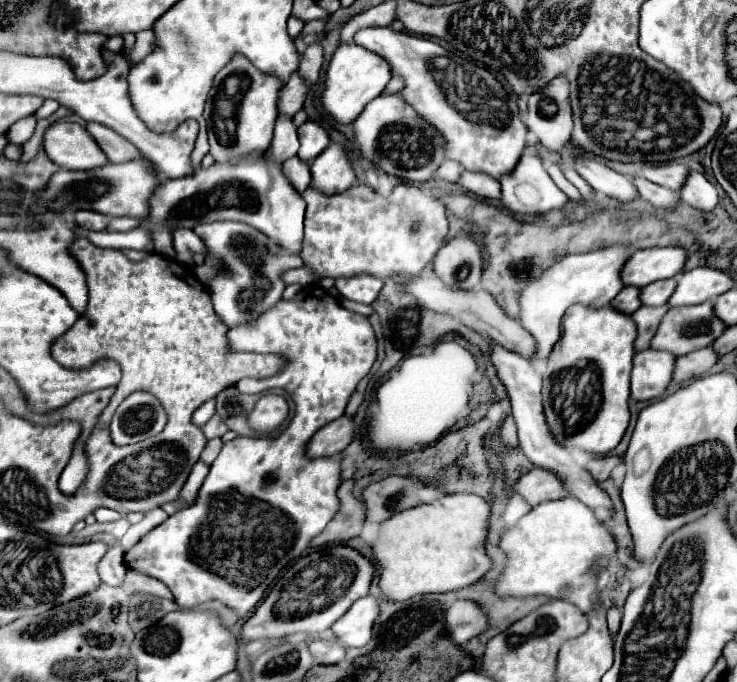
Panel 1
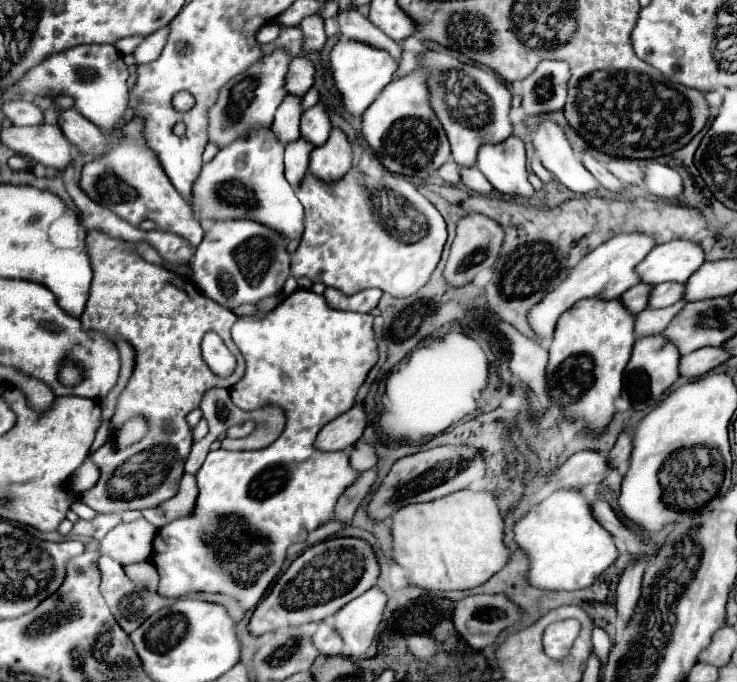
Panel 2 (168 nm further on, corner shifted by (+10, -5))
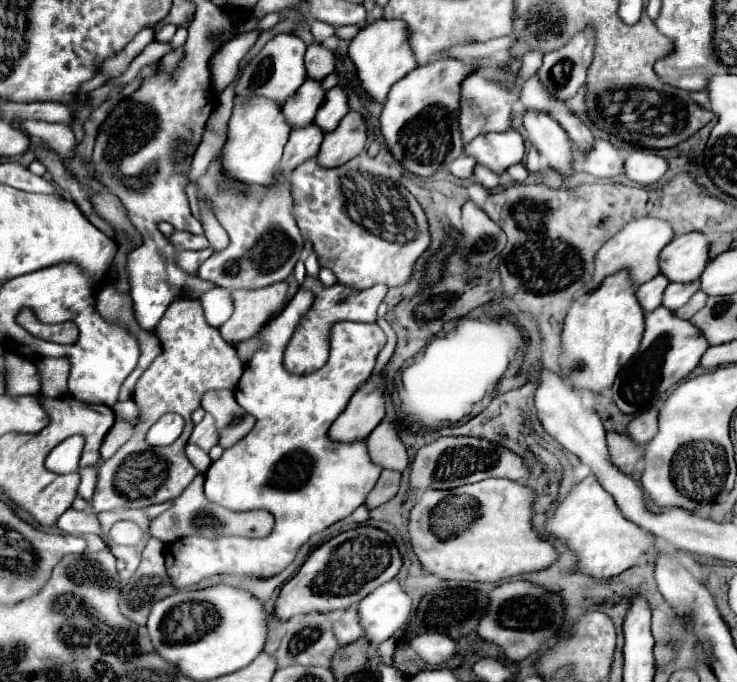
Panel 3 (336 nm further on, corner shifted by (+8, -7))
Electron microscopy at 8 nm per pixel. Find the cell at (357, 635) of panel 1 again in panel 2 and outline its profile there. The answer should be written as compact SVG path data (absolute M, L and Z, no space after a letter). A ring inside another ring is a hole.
M374 586L332 616L332 628L340 634L346 656L352 656L354 660L366 658L364 654L378 634L384 606L386 594Z

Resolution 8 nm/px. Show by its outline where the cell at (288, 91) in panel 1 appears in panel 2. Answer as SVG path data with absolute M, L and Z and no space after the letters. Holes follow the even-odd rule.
M296 56L290 62L288 74L286 74L286 92L292 96L304 96L308 88L314 84L314 66L308 58Z

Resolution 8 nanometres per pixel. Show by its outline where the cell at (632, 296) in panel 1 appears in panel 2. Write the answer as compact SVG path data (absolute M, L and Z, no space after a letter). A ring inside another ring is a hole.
M640 282L640 284L632 286L628 292L624 292L620 296L620 302L628 308L630 314L636 316L638 312L642 312L648 306L648 294L650 294L650 286Z

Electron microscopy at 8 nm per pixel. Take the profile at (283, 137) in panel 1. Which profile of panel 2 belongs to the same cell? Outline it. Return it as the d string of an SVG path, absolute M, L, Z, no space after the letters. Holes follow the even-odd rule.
M286 96L272 122L272 132L284 146L300 138L300 116L302 116L300 102L302 100L296 96Z

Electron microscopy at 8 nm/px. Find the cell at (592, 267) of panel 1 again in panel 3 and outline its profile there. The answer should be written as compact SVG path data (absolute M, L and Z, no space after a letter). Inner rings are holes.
M638 218L638 220L632 220L628 222L618 234L614 234L596 254L594 258L594 278L588 286L594 288L602 282L602 278L622 270L622 268L628 268L630 270L630 276L632 276L632 282L636 286L648 282L650 278L654 278L658 272L660 272L660 266L658 266L658 256L660 256L660 250L674 238L674 230L672 226L666 222L666 220L660 220L660 218Z

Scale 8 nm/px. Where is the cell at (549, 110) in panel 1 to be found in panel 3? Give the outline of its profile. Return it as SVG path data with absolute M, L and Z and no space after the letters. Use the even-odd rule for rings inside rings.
M586 26L562 48L544 54L538 78L542 78L542 84L552 90L556 98L572 98L586 82L586 70L594 58L594 44L594 28Z

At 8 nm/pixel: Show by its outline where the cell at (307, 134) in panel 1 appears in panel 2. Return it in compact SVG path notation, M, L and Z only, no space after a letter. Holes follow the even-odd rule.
M316 104L314 108L310 108L302 114L300 136L306 142L310 142L312 146L320 146L328 140L328 136L330 136L330 118L328 118L324 106Z

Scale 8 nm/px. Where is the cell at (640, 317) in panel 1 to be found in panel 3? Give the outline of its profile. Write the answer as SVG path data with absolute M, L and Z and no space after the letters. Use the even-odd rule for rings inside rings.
M704 292L694 294L694 298L690 298L690 302L686 306L682 306L682 310L676 310L676 314L690 320L698 310L702 310L706 306L706 298L708 298L708 294L704 294Z

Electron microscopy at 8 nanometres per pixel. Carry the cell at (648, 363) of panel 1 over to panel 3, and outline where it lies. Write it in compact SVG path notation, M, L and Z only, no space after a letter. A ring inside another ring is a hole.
M660 306L646 314L646 332L640 342L634 358L622 368L616 388L614 400L618 408L626 414L640 414L650 410L664 394L668 394L680 380L684 380L698 364L704 352L708 350L708 342L698 326L690 320L678 318L672 310Z

